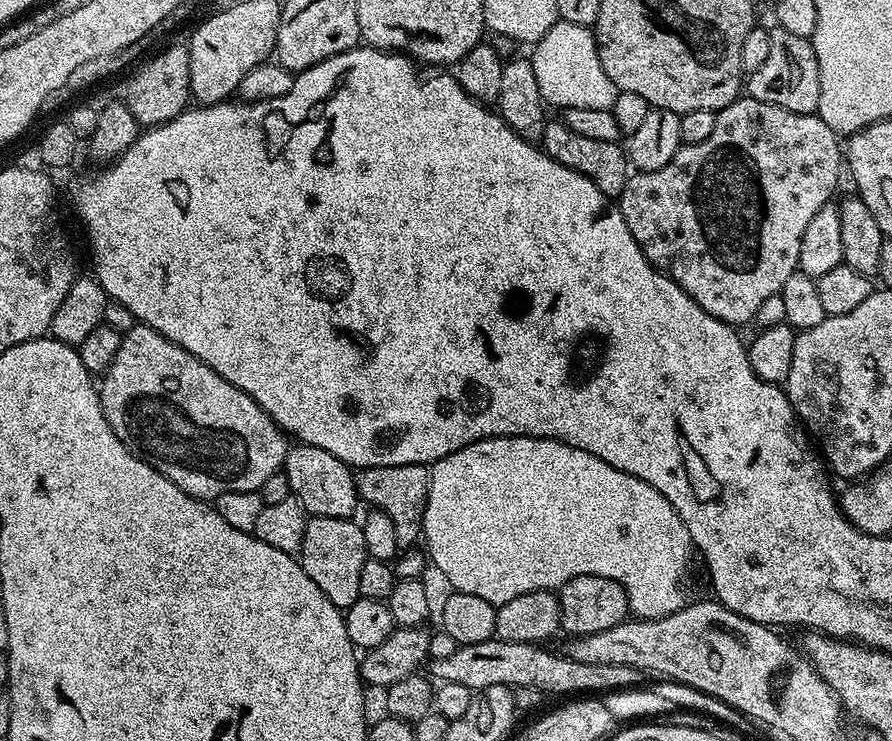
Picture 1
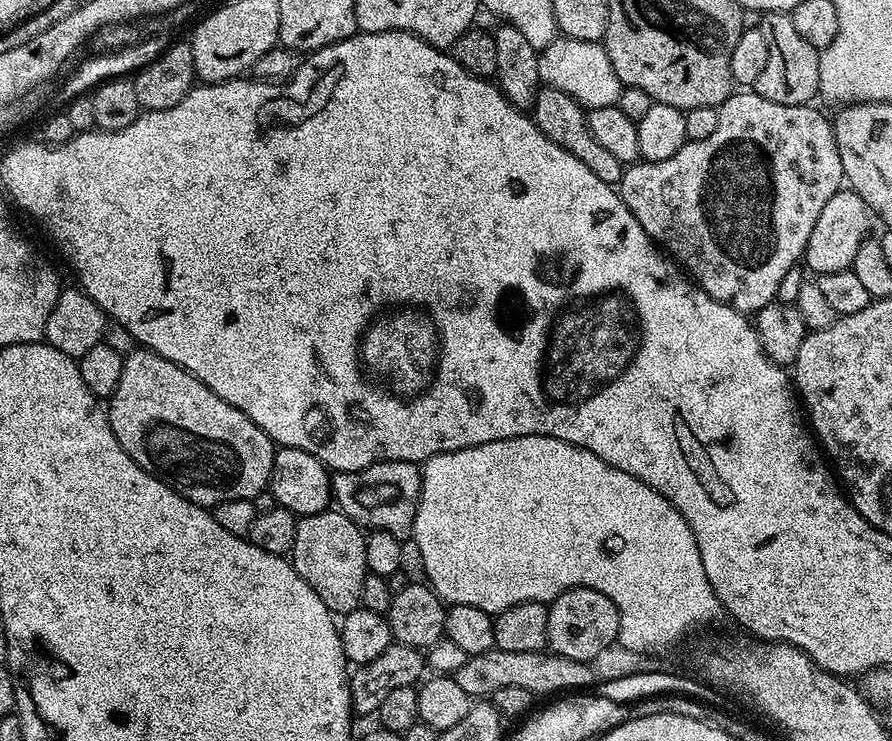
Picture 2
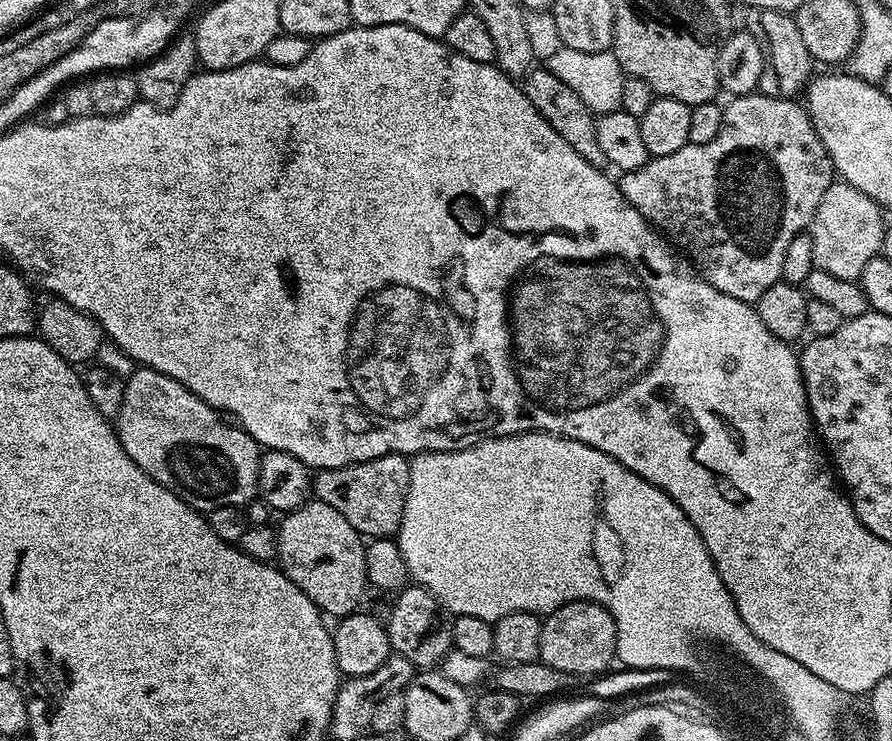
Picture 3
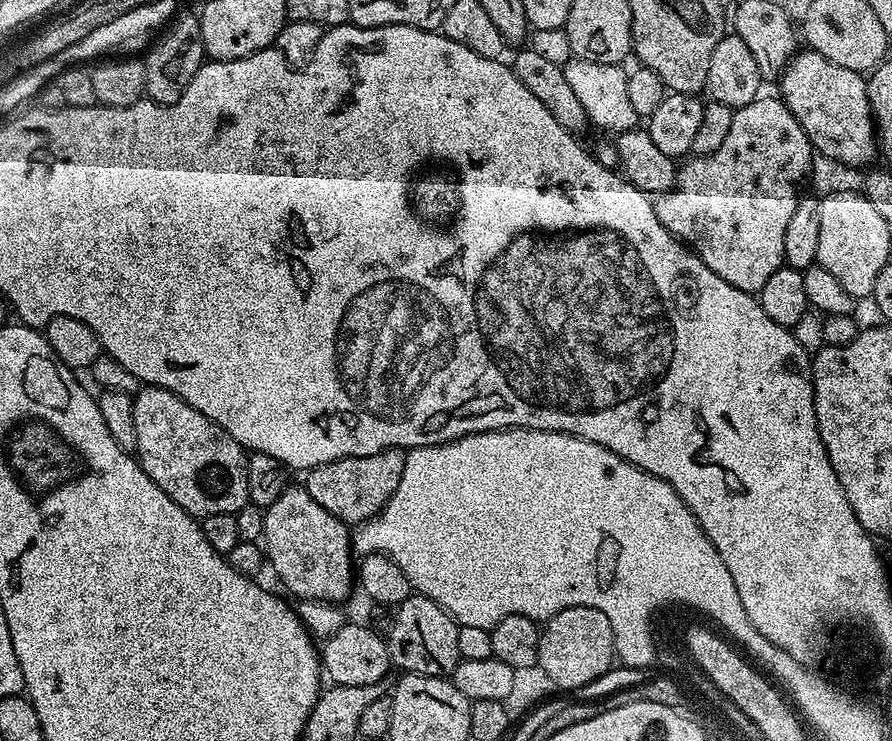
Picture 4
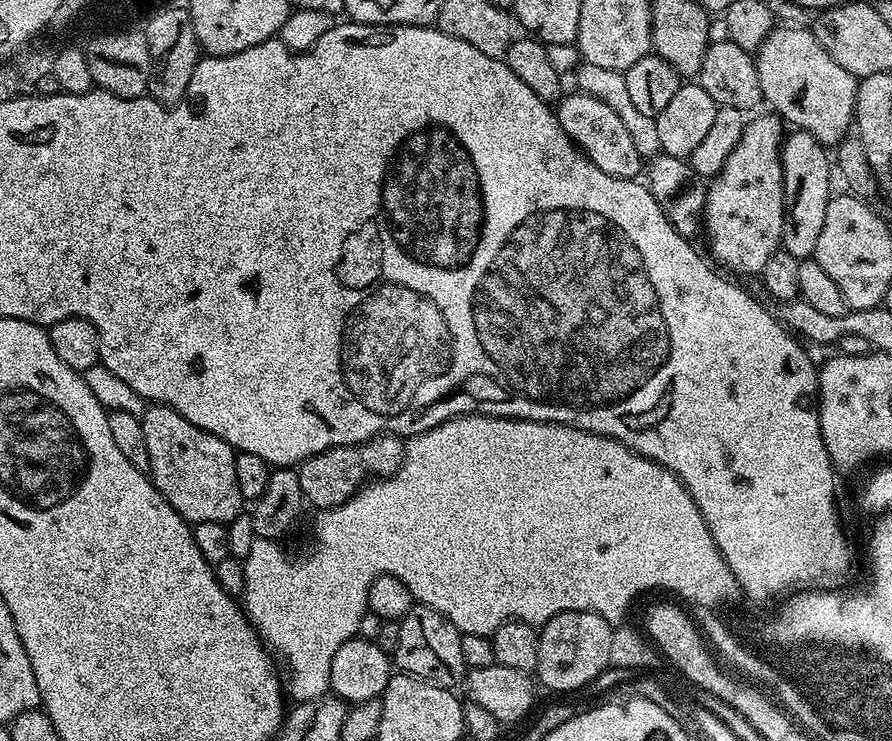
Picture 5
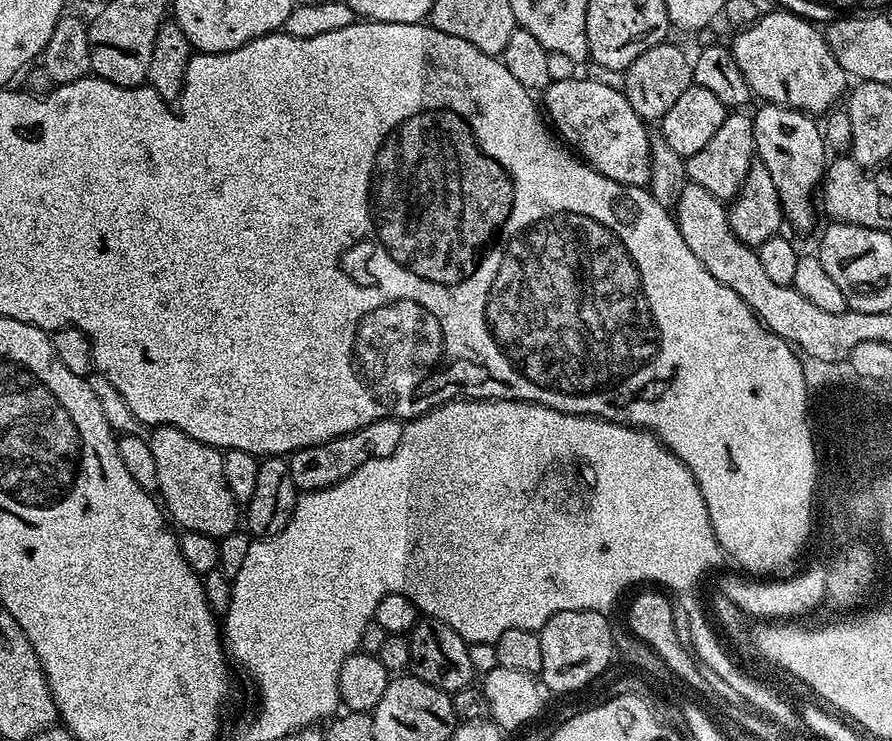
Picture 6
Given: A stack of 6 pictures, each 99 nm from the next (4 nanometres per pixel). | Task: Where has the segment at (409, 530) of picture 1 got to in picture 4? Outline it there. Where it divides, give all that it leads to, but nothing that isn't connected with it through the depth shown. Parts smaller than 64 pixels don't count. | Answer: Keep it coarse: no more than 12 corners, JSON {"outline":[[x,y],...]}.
{"outline":[[405,453],[307,469],[302,486],[334,518],[359,526],[384,511]]}

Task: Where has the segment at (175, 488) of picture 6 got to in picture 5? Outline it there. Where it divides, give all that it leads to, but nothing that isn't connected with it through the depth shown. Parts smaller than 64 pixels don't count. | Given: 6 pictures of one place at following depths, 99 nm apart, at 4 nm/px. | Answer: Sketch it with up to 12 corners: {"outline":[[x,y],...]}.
{"outline":[[165,404],[140,417],[154,487],[189,524],[245,511],[236,449]]}

